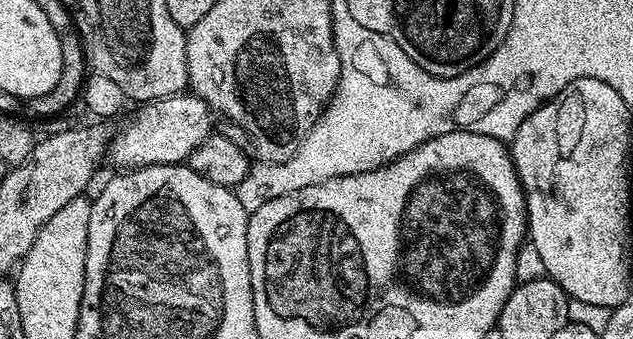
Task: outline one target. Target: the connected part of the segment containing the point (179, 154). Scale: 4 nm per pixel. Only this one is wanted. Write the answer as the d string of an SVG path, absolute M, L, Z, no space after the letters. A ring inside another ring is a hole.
M193 92L173 94L167 98L156 98L153 102L139 105L138 110L110 139L108 147L108 162L118 166L119 171L136 170L140 166L176 166L185 163L190 154L204 144L204 140L212 133L210 118L212 111L210 105Z

